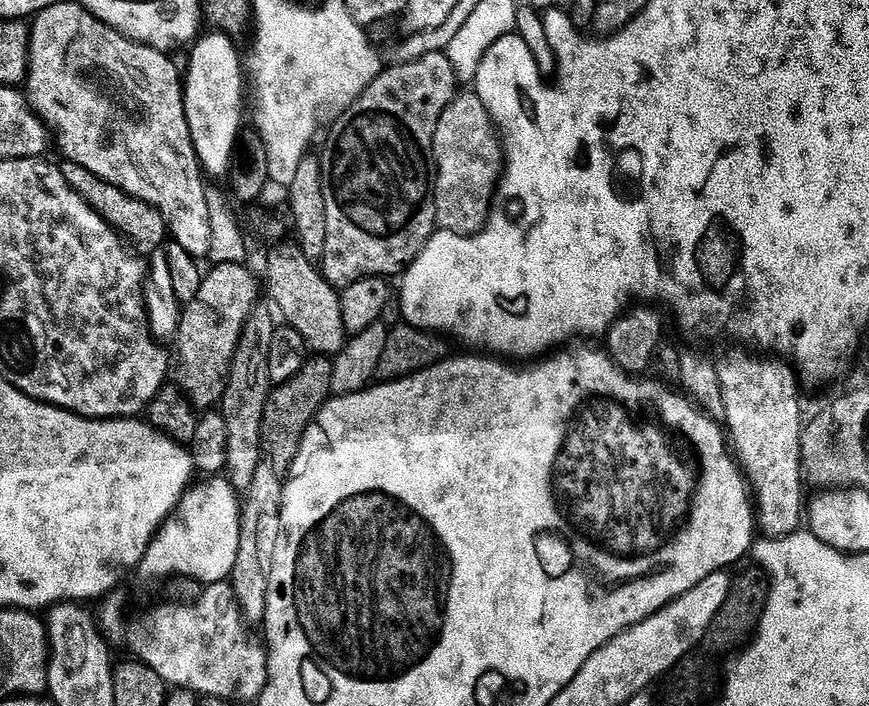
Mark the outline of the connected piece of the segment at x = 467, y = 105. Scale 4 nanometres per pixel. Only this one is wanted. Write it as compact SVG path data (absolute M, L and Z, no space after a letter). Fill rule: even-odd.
M457 91L456 97L442 110L442 116L438 118L438 124L434 130L435 141L440 143L441 149L446 150L446 158L443 158L434 170L436 176L436 192L444 200L452 204L440 204L436 208L436 220L441 229L449 232L463 232L471 234L480 231L484 227L489 215L488 195L492 187L497 187L502 176L502 140L498 135L498 129L493 124L486 106L476 96L475 91Z

